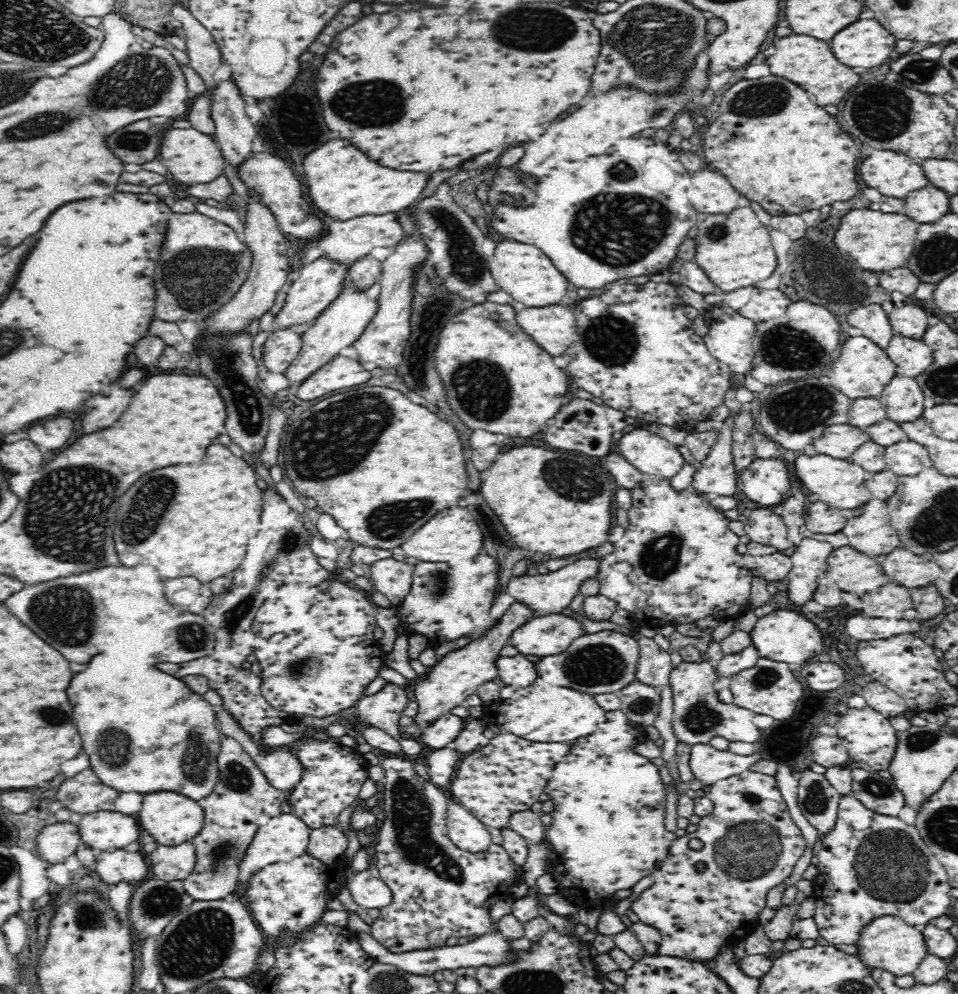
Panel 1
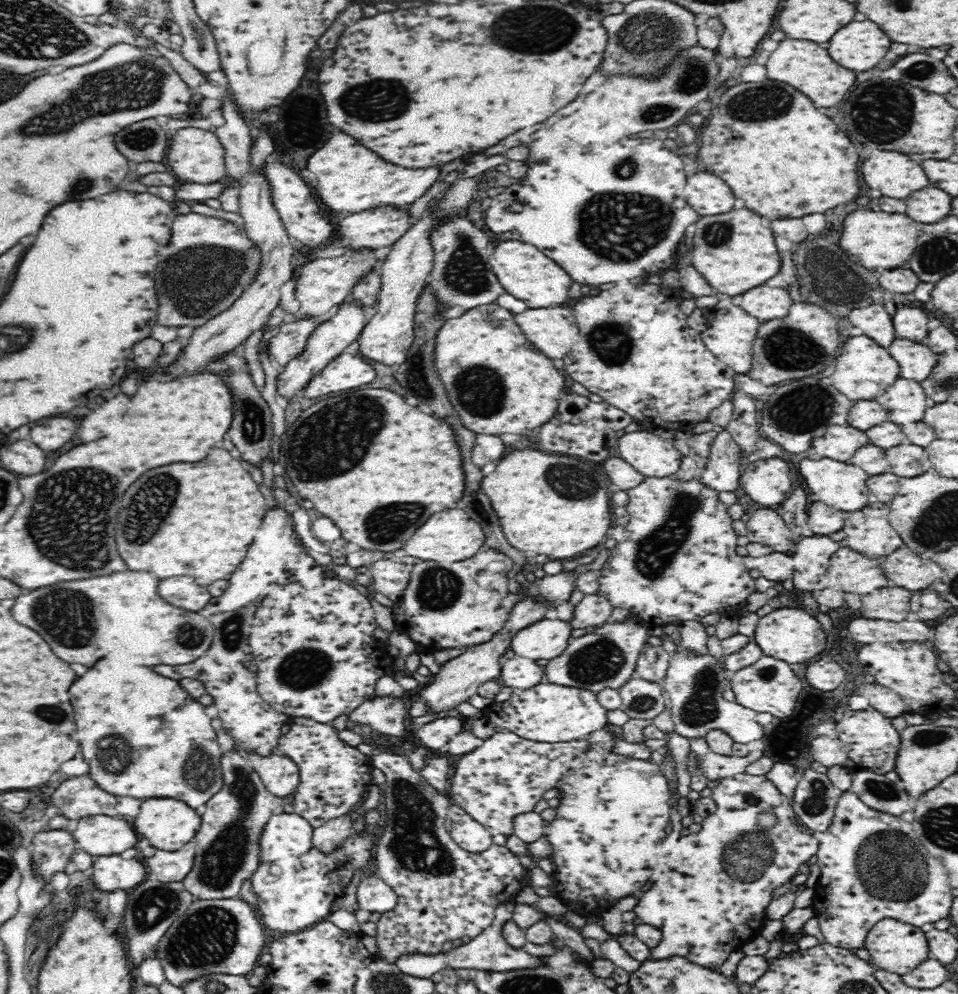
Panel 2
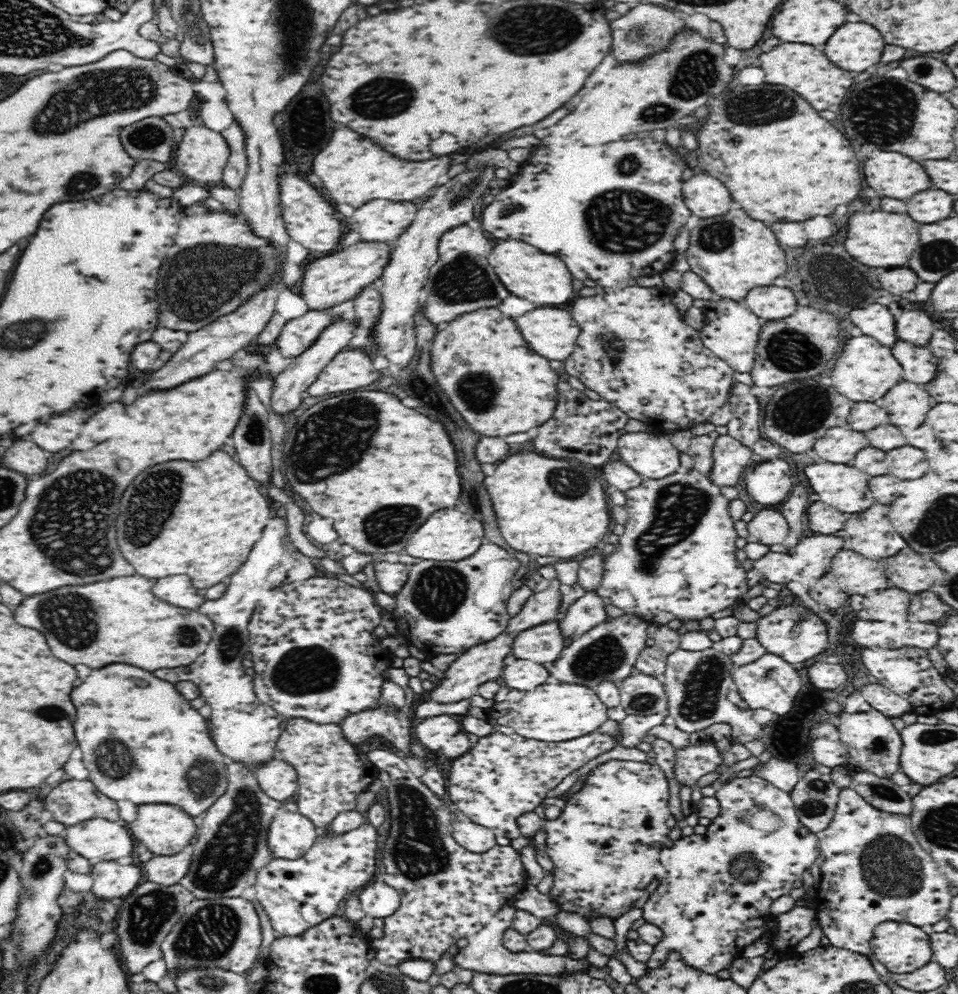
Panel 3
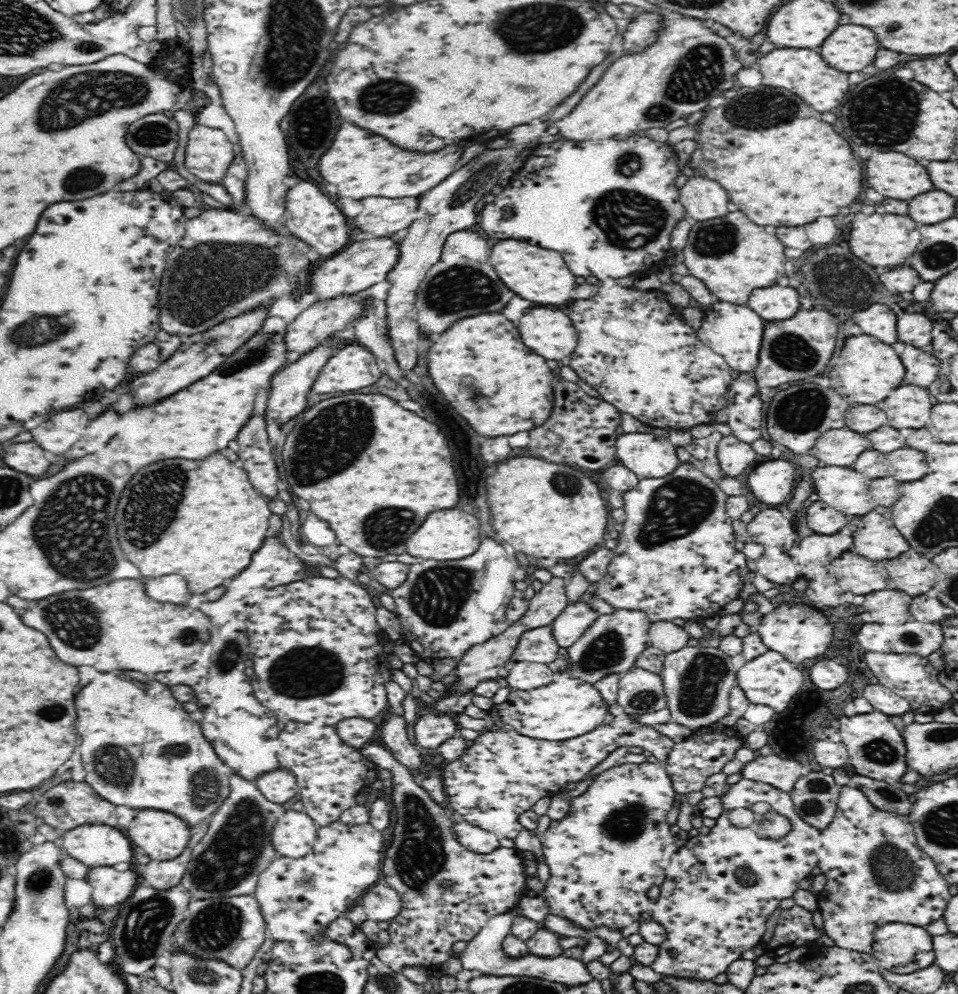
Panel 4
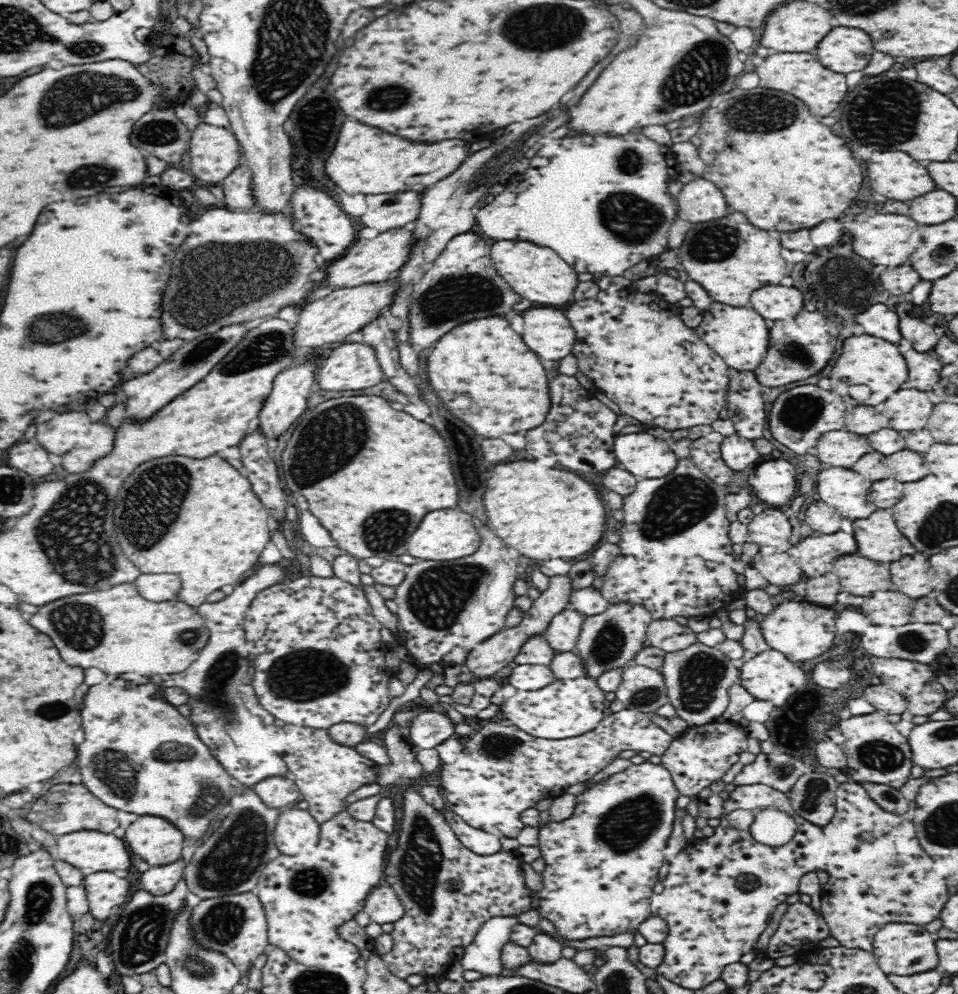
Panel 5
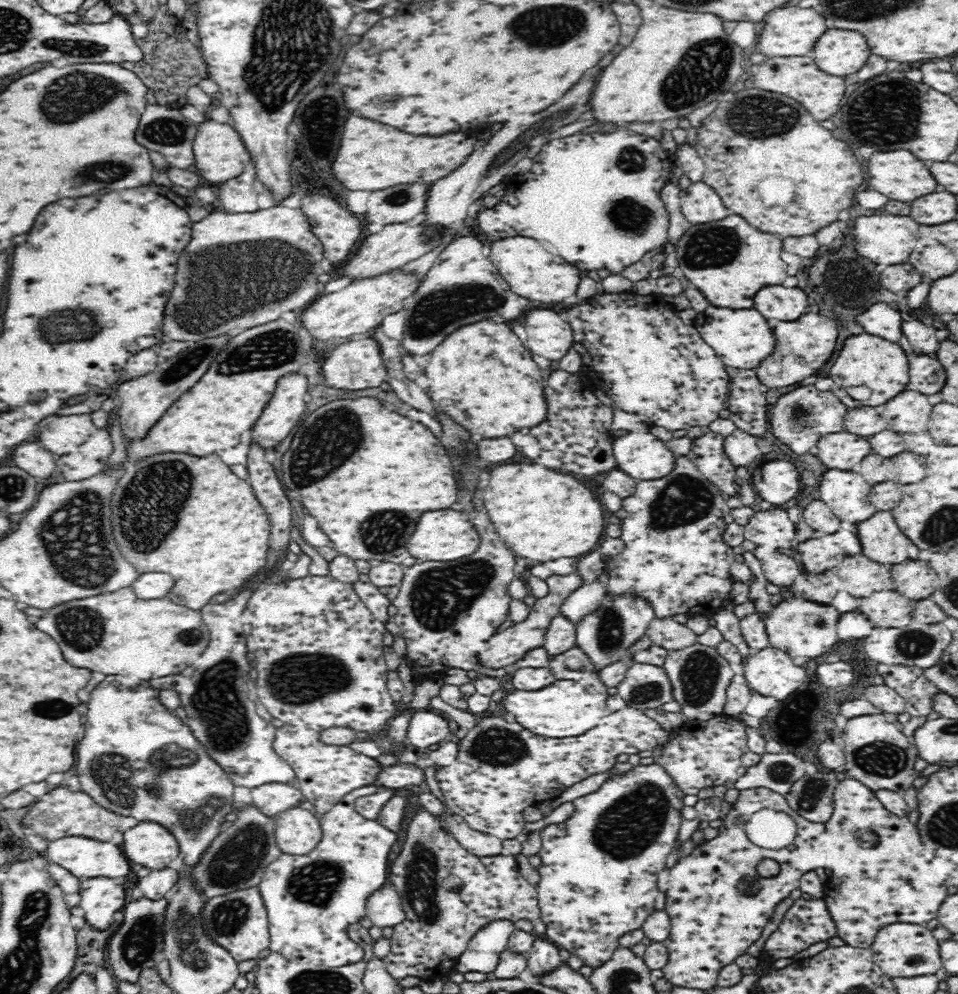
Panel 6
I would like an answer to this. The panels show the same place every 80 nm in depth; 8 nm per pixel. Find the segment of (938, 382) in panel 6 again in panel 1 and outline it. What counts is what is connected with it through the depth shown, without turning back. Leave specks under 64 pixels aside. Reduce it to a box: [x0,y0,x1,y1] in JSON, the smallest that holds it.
[885,335,933,378]

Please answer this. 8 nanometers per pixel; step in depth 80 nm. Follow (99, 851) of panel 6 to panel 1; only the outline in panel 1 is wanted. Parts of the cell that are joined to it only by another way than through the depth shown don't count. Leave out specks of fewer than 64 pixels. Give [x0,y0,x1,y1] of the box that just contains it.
[78,810,142,852]

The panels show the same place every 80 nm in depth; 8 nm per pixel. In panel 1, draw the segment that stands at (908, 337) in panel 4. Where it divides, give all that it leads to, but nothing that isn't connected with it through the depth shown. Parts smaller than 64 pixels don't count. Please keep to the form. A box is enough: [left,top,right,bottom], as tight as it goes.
[888,305,929,340]

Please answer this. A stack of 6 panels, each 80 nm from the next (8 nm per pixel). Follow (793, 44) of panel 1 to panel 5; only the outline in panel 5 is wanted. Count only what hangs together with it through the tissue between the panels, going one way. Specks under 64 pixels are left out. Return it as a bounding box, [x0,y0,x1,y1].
[753,52,846,116]

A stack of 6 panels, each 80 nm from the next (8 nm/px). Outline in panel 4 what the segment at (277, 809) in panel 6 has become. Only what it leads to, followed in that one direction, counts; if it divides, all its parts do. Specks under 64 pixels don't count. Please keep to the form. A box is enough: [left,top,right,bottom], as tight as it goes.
[254,766,299,804]

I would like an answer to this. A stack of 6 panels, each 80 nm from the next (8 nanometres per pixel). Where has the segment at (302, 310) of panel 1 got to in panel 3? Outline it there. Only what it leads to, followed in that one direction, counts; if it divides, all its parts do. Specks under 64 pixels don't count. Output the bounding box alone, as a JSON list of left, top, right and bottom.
[298,241,390,311]

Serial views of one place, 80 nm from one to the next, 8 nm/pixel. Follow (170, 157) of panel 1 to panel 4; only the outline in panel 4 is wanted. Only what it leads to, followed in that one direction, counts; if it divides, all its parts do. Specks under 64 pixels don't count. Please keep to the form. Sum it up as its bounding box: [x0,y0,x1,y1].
[184,124,235,183]

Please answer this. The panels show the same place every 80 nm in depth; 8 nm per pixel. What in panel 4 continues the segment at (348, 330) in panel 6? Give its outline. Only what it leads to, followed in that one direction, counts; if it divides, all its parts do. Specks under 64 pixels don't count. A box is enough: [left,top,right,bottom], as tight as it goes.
[283,295,364,355]

